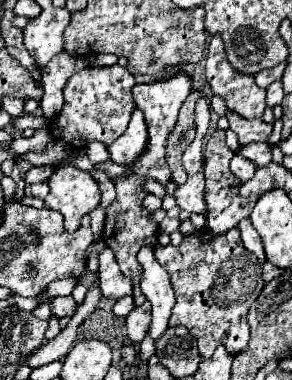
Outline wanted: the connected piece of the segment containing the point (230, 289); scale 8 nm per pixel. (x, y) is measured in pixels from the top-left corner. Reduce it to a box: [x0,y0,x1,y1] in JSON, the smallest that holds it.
[153,228,265,358]

